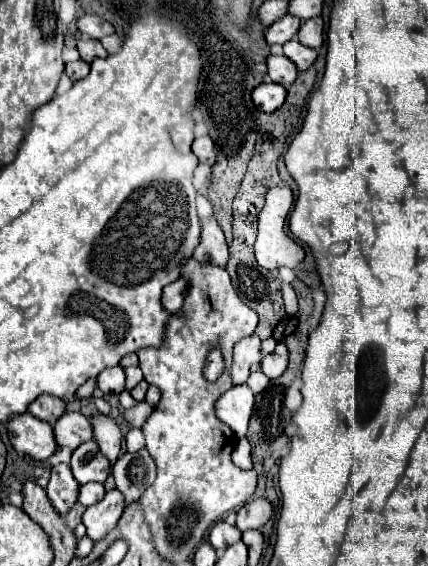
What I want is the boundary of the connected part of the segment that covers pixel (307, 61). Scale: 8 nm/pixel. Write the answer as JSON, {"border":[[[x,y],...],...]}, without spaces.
{"border":[[[294,38],[294,40],[290,40],[290,42],[284,44],[284,56],[290,58],[290,60],[296,64],[298,72],[304,72],[304,70],[308,70],[308,68],[314,64],[314,60],[316,60],[316,50],[300,44],[300,42]]]}

